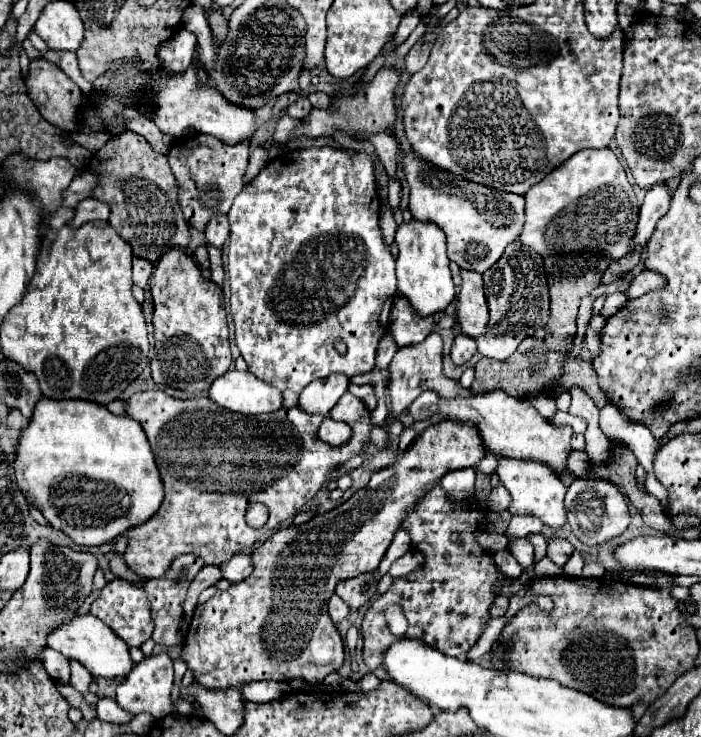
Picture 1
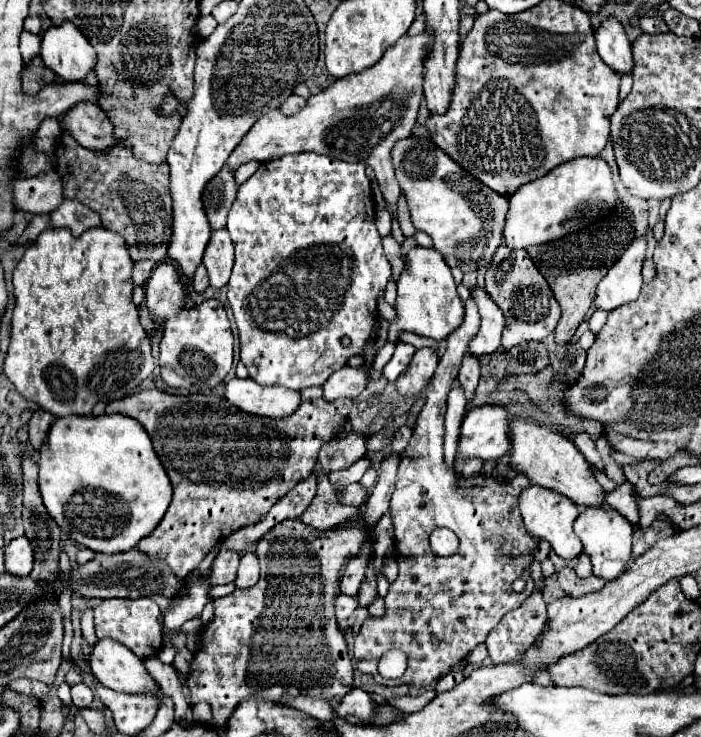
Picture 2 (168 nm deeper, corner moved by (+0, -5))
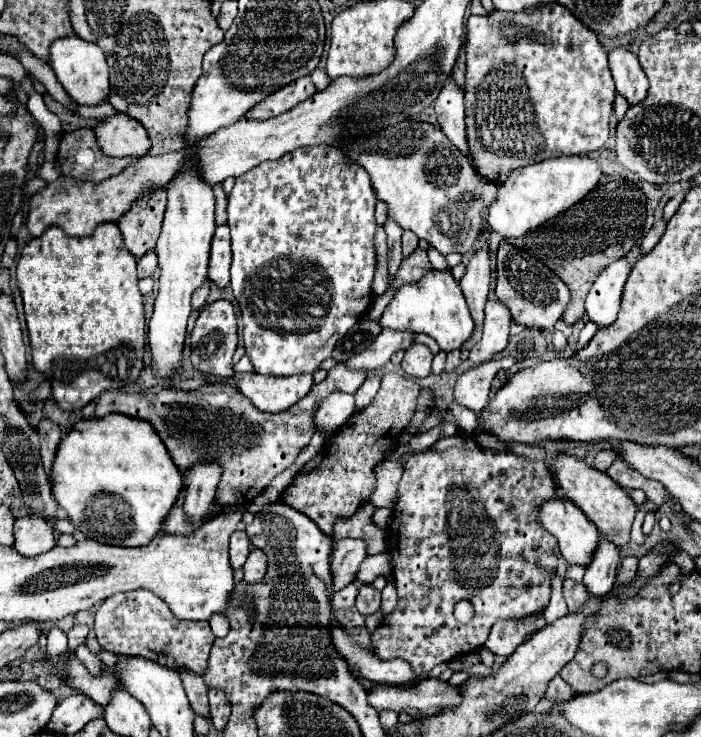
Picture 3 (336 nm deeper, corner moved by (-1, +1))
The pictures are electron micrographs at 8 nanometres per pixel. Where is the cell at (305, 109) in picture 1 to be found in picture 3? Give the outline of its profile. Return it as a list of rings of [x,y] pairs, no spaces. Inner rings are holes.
[[[305,76],[301,80],[295,80],[293,84],[287,84],[285,88],[273,92],[273,96],[261,100],[261,104],[257,104],[257,108],[251,108],[245,118],[251,120],[269,120],[275,116],[281,116],[289,110],[293,110],[297,104],[301,104],[303,100],[307,100],[309,96],[313,96],[317,92],[311,76]]]

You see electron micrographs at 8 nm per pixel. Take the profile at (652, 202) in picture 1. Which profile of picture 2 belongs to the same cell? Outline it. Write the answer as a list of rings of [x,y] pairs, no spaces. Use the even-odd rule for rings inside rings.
[[[636,236],[620,260],[608,270],[606,278],[598,284],[596,306],[602,310],[614,310],[640,296],[642,290],[642,262],[646,256],[648,240],[646,236]]]

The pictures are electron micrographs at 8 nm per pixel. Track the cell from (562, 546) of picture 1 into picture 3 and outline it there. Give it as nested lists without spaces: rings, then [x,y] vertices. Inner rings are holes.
[[[563,580],[563,594],[565,594],[567,606],[571,612],[579,612],[585,606],[587,596],[589,596],[585,586],[579,582],[573,582],[573,580]]]

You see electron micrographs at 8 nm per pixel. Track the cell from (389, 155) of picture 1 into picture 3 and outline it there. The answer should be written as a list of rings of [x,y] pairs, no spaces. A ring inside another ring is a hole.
[[[405,230],[405,232],[403,232],[403,258],[409,256],[409,254],[417,248],[417,244],[419,244],[419,238],[417,238],[413,232]]]

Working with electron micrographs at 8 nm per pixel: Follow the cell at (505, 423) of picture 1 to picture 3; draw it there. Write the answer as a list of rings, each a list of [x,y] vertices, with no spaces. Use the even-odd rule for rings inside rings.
[[[559,454],[551,458],[551,464],[555,466],[555,480],[559,484],[559,496],[561,498],[567,496],[567,500],[571,500],[577,508],[581,508],[583,514],[589,516],[591,522],[595,522],[595,526],[599,528],[605,540],[625,546],[629,542],[631,524],[637,514],[637,506],[631,500],[631,496],[625,492],[625,488],[613,482],[607,474],[595,470],[593,466],[587,466],[583,458]]]

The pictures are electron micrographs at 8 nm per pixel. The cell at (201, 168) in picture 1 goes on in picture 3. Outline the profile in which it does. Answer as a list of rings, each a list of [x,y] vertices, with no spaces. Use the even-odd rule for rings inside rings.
[[[217,184],[213,192],[215,192],[215,224],[225,224],[227,222],[227,194],[223,192],[221,184]]]

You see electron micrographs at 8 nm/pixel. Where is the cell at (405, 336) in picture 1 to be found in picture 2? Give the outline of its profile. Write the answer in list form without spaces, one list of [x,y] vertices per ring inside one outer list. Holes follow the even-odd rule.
[[[396,344],[396,350],[394,350],[390,362],[384,366],[382,376],[384,376],[388,382],[394,382],[394,380],[406,370],[406,366],[408,366],[408,362],[412,360],[412,354],[414,354],[414,352],[416,352],[416,348],[410,346],[410,344]]]

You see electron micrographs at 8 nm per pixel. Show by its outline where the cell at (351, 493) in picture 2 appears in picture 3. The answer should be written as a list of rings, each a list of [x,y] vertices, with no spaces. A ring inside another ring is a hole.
[[[385,460],[377,466],[377,490],[371,496],[371,502],[377,508],[393,508],[397,502],[397,480],[401,478],[401,464],[405,464],[405,460]]]

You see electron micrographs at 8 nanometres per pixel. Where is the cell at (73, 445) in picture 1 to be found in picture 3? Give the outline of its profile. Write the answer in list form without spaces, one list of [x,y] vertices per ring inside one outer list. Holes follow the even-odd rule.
[[[109,414],[101,420],[81,420],[71,430],[65,430],[53,462],[51,484],[55,500],[87,538],[115,546],[149,544],[153,536],[163,530],[163,522],[185,486],[179,468],[173,464],[173,458],[169,456],[155,428],[145,420],[121,414]]]

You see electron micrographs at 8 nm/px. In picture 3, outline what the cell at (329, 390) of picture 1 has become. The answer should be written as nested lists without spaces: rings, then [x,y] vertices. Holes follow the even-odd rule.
[[[381,330],[377,338],[371,342],[369,348],[365,348],[361,354],[353,356],[349,362],[345,362],[349,368],[355,370],[367,370],[373,372],[389,362],[389,356],[397,350],[407,350],[415,342],[415,332],[409,330]]]

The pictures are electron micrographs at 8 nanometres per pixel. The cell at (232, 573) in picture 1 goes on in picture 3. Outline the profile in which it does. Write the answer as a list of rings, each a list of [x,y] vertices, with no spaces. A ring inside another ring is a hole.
[[[253,550],[249,554],[243,570],[245,570],[245,582],[249,582],[249,584],[261,582],[263,576],[267,574],[267,556],[261,550]]]

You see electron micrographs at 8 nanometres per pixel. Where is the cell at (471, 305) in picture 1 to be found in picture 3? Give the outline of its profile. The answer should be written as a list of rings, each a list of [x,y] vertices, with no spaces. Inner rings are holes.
[[[489,300],[485,304],[483,338],[473,346],[469,360],[473,364],[483,364],[489,362],[497,352],[501,352],[509,342],[509,326],[511,326],[509,308],[501,302]]]

